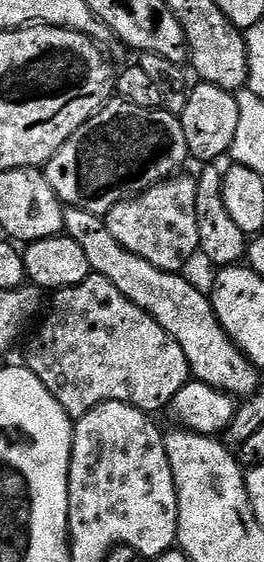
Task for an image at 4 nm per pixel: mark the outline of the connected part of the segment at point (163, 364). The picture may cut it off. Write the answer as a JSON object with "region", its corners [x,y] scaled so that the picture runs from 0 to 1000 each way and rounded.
{"region":[[[345,488],[303,502],[303,509],[223,512],[201,521],[205,536],[189,541],[189,557],[159,577],[144,598],[114,605],[98,619],[95,653],[110,655],[152,680],[205,703],[212,715],[273,744],[333,737],[394,715],[451,712],[515,722],[538,733],[595,737],[610,726],[640,728],[659,717],[667,701],[727,671],[712,637],[682,623],[682,609],[564,562],[515,537],[470,530],[409,495]]]}

